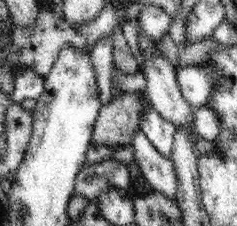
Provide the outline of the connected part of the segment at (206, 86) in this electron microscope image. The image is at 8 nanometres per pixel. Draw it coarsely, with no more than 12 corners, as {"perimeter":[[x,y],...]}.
{"perimeter":[[213,64],[177,70],[192,109],[206,105],[221,78]]}

